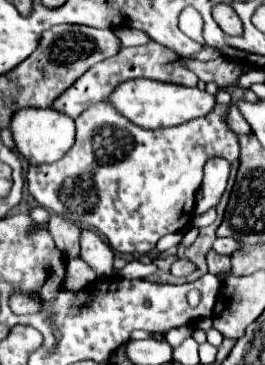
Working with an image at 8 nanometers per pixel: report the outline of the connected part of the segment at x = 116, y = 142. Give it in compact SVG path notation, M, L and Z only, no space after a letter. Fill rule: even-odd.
M108 101L94 103L76 119L76 143L72 149L56 163L28 169L28 191L42 207L54 211L56 215L102 233L116 251L140 255L150 253L160 237L168 235L168 231L178 233L192 221L196 203L194 195L202 183L204 163L212 157L222 157L230 163L238 159L240 143L238 135L226 123L228 109L230 105L216 105L216 109L202 119L194 119L180 127L148 131L130 123ZM94 147L100 147L100 163L94 155Z

